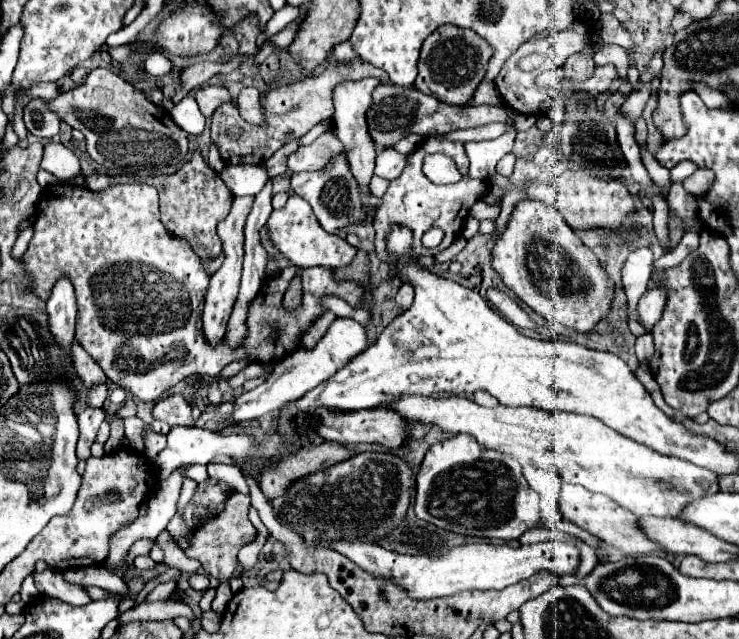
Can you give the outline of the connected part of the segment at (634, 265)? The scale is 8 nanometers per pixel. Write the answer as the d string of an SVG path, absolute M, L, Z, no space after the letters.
M649 247L633 249L623 267L623 289L629 304L629 328L636 338L644 335L645 329L639 323L637 303L645 293L645 287L653 273L653 253Z

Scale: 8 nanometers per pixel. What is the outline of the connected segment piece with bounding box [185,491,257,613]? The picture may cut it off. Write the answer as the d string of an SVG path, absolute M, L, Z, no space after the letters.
M231 493L225 501L225 507L221 513L217 513L217 517L209 517L209 521L205 521L205 525L201 525L201 529L197 529L197 533L193 535L193 541L189 545L189 549L185 549L185 555L191 559L197 559L201 563L201 567L217 577L221 583L216 590L215 601L213 601L213 609L217 613L223 613L227 603L231 601L231 589L229 589L229 581L233 577L233 573L239 567L237 561L237 553L243 545L253 543L257 537L257 529L251 525L251 521L247 519L247 511L249 511L249 495L245 493Z

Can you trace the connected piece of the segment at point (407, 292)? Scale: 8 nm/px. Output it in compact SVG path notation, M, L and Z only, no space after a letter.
M403 283L397 291L397 295L395 295L395 303L403 309L403 311L407 311L409 309L409 305L413 303L414 300L414 289L411 284Z

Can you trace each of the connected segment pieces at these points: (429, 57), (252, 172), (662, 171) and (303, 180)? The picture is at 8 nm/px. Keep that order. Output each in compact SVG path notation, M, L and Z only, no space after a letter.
M441 25L425 39L421 47L419 75L415 79L415 87L427 95L437 97L443 103L467 105L475 87L485 79L491 55L493 47L483 37L477 37L473 29Z
M227 165L219 173L221 181L231 189L233 195L257 195L267 183L269 175L265 165Z
M647 147L641 148L641 158L642 162L645 163L645 167L647 167L647 171L649 171L649 175L651 175L651 179L653 179L653 181L663 189L663 193L667 195L669 185L671 185L671 181L669 181L669 171L667 171L665 167L661 167L661 165L653 159L653 155L651 155Z
M337 157L337 161L329 161L325 169L315 173L291 173L291 189L313 207L313 213L327 233L337 233L341 229L349 231L351 227L373 225L375 221L377 209L365 209L365 205L361 205L361 187L357 187L347 157Z

